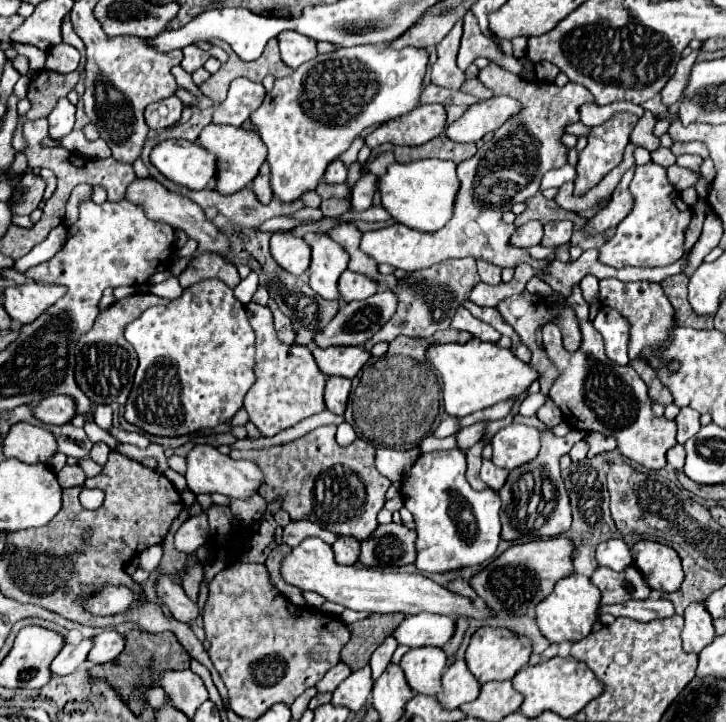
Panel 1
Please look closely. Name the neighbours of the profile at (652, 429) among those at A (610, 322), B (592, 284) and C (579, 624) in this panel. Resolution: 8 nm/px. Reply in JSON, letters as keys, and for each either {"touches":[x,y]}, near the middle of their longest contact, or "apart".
{"A":{"touches":[604,348]},"B":{"touches":[582,296]},"C":"apart"}

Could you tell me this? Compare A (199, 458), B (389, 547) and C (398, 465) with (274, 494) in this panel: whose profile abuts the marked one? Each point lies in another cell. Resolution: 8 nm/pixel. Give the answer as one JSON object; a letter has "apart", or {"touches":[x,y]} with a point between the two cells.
{"A":{"touches":[256,465]},"B":{"touches":[370,535]},"C":{"touches":[378,470]}}

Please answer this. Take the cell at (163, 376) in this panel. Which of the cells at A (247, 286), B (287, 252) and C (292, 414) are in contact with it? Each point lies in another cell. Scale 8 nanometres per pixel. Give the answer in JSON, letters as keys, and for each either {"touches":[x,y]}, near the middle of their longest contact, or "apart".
{"A":{"touches":[236,298]},"B":"apart","C":{"touches":[255,353]}}

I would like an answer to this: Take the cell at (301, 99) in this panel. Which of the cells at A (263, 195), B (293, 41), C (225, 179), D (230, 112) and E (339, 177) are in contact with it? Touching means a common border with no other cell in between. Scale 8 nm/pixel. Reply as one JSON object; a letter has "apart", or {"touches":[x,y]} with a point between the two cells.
{"A":{"touches":[269,179]},"B":{"touches":[305,61]},"C":{"touches":[262,143]},"D":{"touches":[258,106]},"E":{"touches":[328,166]}}

